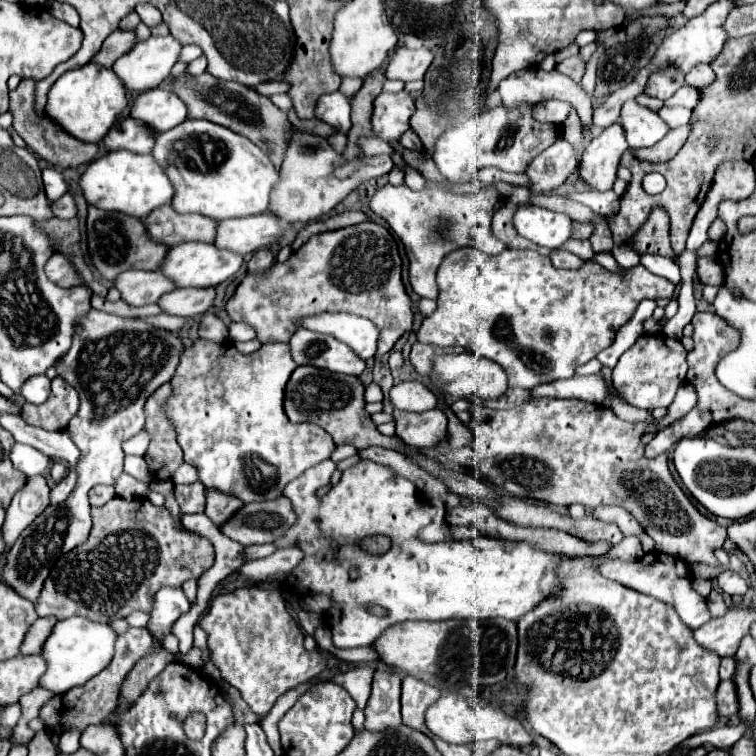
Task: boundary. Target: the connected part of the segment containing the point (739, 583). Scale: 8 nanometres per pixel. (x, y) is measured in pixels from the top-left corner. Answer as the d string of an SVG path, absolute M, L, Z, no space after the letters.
M724 571L716 581L718 581L718 587L726 595L744 595L746 589L748 589L746 581L738 573L734 573L734 571Z

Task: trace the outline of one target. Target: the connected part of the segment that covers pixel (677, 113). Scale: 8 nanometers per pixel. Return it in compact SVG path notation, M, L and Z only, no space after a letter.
M662 107L658 111L664 121L674 129L674 127L680 127L680 125L688 125L690 123L690 117L692 117L692 111L690 109L678 109L678 107Z

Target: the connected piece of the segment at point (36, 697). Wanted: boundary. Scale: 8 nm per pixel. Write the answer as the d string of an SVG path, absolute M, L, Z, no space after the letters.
M38 687L34 689L34 693L28 693L26 697L22 697L18 703L22 705L22 713L38 713L42 709L42 705L46 701L50 701L54 695L48 693L48 689L44 687Z

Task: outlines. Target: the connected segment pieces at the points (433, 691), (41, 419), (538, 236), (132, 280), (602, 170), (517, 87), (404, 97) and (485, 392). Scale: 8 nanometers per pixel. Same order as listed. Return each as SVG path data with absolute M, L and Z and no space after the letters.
M406 675L402 679L402 721L412 729L430 735L430 729L426 727L424 721L424 713L438 697L440 697L438 687L418 681L412 675Z
M56 377L52 379L52 395L48 397L48 401L42 405L24 403L22 417L26 423L34 427L58 431L68 425L68 421L76 415L76 411L78 411L78 391L72 385L58 381Z
M538 205L522 207L514 215L518 235L542 247L562 247L574 231L574 221L566 213L556 213Z
M130 269L116 281L116 289L128 305L150 305L158 303L162 295L176 289L176 283L160 271Z
M620 123L602 129L600 135L588 143L582 155L580 177L598 191L612 189L620 157L626 149L626 133Z
M528 67L528 69L522 69L518 73L512 73L504 81L500 81L498 93L500 93L500 99L506 107L514 107L514 105L520 105L520 103L540 103L540 101L546 101L546 97L548 99L560 99L560 93L566 93L566 95L562 95L562 99L576 107L584 129L590 135L596 135L600 131L596 125L592 125L592 103L586 97L586 93L582 91L582 87L578 83L574 83L570 77L558 73L556 69L554 71L542 71L540 67Z
M382 91L374 99L372 111L372 133L374 137L392 143L398 141L400 135L410 129L410 117L414 113L414 99L408 91L386 93Z
M464 351L460 355L444 353L432 359L432 387L434 391L442 391L444 395L450 395L456 399L470 399L478 395L484 401L490 401L490 399L496 401L504 397L508 391L508 375L498 363L478 353L470 353L470 351Z

